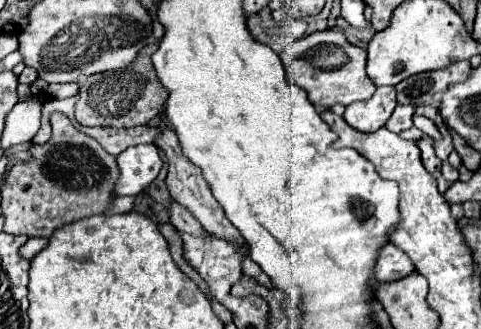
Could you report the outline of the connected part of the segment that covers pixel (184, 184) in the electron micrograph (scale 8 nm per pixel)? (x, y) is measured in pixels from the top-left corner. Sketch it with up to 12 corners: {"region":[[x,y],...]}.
{"region":[[166,125],[156,145],[168,159],[170,197],[210,233],[244,243],[200,169]]}

